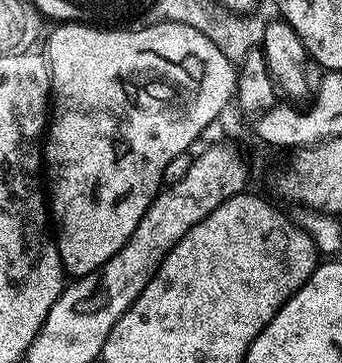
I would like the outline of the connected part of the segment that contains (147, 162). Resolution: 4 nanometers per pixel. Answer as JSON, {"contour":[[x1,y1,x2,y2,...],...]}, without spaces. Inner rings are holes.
{"contour":[[61,22,53,26,46,35,46,58,48,61,48,73,50,76,50,95,54,100,54,110,50,115,50,122,46,128,46,134,42,140,42,167,46,172,46,195,50,200,50,215,54,220,54,238,56,248,60,254,60,260,65,272,72,277,88,277,99,272,122,245,138,229,138,221,150,209,156,196,162,190,166,165,174,157,185,154,192,142,199,140,204,131,212,122,219,120,222,113,228,107,228,102,233,102,236,93,237,68,223,55,198,29,181,23,149,22,149,27,140,27,137,31,99,31,96,27,87,27,87,22]]}

